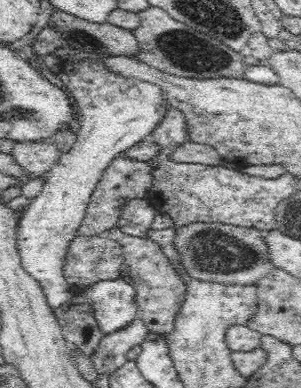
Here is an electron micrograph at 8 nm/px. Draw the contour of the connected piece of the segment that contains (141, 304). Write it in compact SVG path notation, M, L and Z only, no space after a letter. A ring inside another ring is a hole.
M117 226L105 230L103 235L117 241L121 245L121 254L125 254L125 262L121 262L119 276L135 287L136 316L152 333L165 336L173 331L176 314L184 301L186 283L170 263L169 257L157 242L149 238L129 236Z

